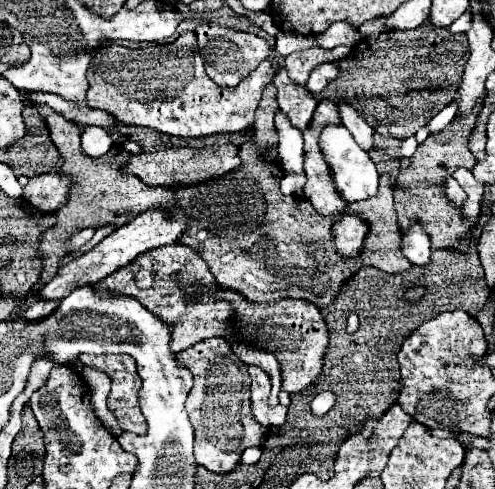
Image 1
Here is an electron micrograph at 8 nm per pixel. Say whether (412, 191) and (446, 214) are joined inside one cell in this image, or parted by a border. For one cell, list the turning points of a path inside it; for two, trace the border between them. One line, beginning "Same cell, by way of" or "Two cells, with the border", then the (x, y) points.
Same cell, by way of (416, 191)

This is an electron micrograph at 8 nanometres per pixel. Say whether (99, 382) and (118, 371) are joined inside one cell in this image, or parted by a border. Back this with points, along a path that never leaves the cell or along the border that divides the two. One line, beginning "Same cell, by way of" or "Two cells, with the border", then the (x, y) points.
Two cells, with the border (82, 364), (96, 367), (110, 377), (111, 390), (109, 391), (106, 404), (125, 434)

